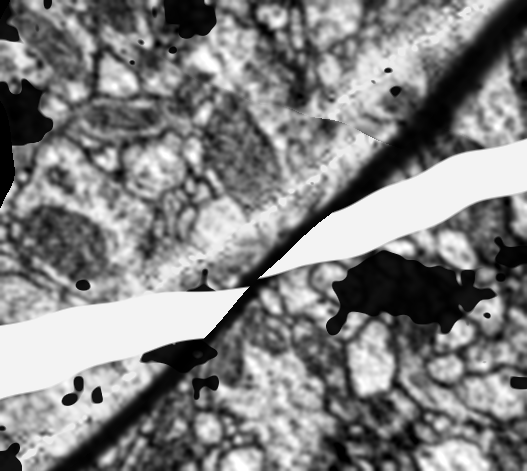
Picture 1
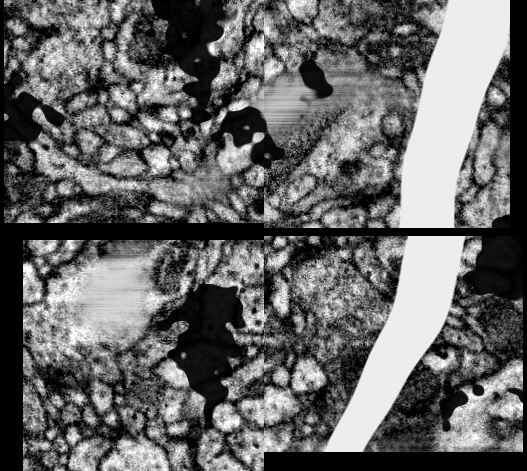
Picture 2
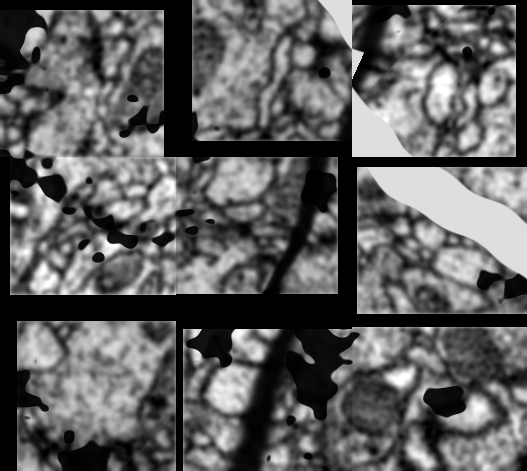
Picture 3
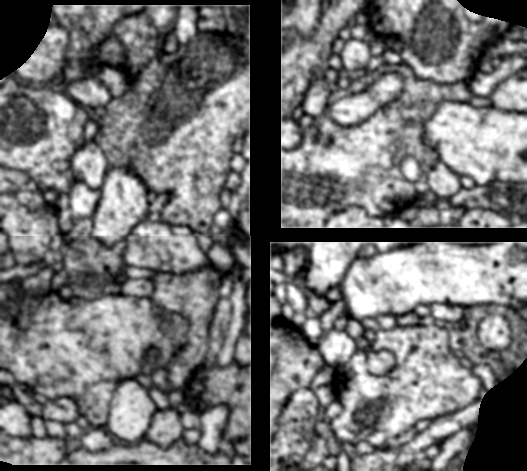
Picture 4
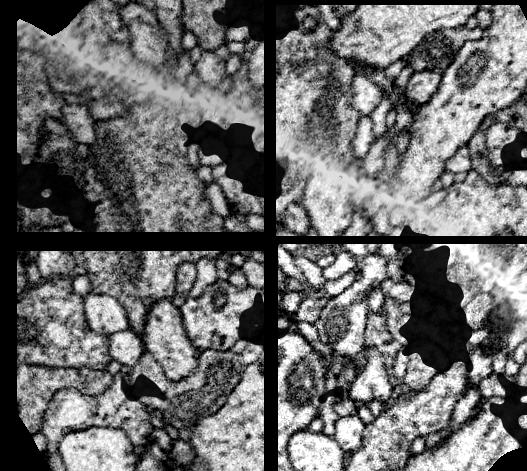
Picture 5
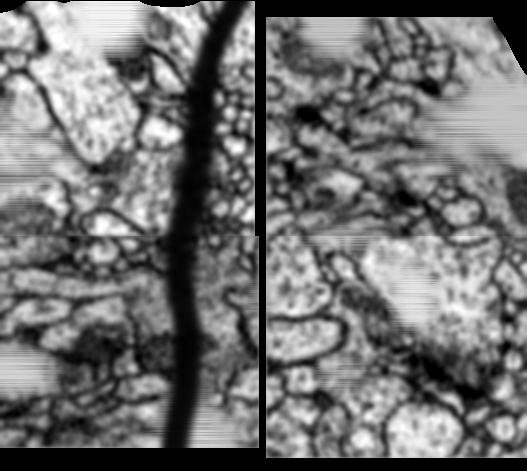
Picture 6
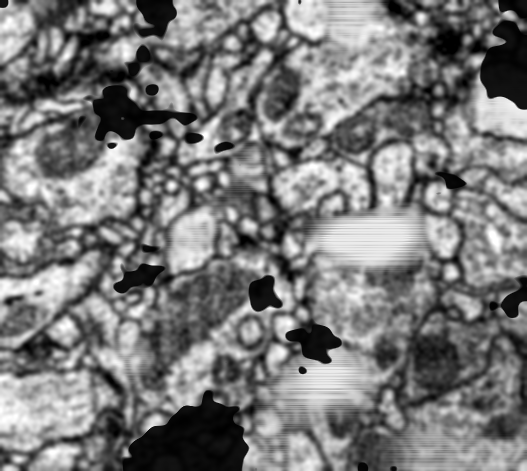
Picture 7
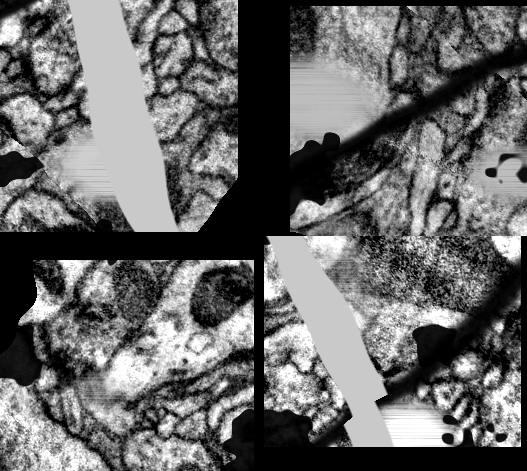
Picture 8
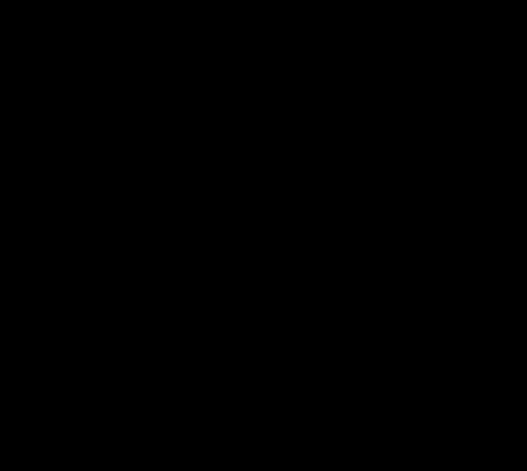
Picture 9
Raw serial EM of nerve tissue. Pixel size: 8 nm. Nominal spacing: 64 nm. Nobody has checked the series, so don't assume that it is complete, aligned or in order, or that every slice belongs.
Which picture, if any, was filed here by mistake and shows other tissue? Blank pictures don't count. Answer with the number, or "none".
8

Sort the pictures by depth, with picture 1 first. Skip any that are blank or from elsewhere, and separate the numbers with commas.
1, 2, 3, 7, 5, 6, 4

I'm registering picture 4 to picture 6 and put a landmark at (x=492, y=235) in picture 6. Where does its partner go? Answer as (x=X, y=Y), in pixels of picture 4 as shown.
(x=128, y=436)

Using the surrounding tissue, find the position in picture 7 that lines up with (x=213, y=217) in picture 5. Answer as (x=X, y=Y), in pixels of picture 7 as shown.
(x=311, y=267)

